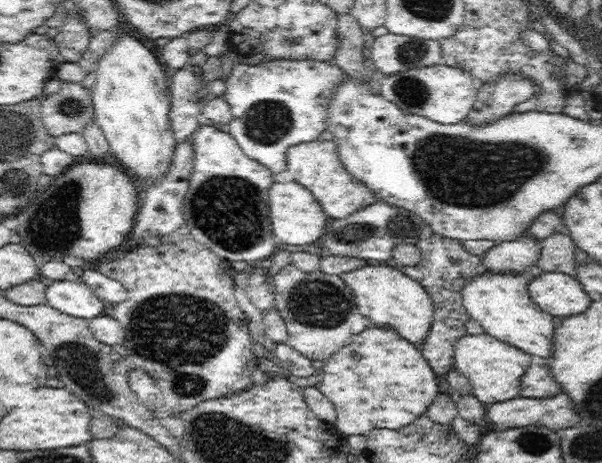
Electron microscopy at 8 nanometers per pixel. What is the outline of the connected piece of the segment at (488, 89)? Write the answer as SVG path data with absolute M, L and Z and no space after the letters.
M511 73L502 74L495 84L484 84L479 90L467 121L473 125L486 125L511 114L519 102L537 94L540 94L540 87L531 79Z

